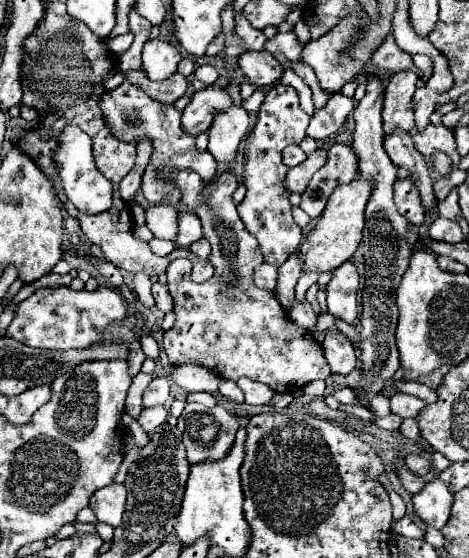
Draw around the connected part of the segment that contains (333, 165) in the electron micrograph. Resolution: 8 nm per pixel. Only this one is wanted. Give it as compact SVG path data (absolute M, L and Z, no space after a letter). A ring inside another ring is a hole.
M334 144L328 150L328 162L322 166L310 180L308 188L302 194L300 208L310 218L320 218L326 208L326 202L336 186L350 184L358 174L358 158L352 146Z

